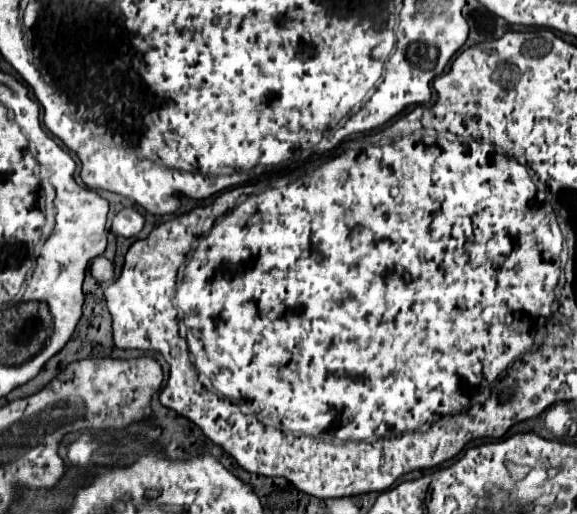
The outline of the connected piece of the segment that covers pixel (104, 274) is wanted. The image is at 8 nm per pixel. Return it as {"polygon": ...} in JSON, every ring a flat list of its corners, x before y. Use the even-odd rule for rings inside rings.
{"polygon":[[99,256,93,260,91,274,97,282,107,282,113,278,113,262,109,262,105,256]]}

